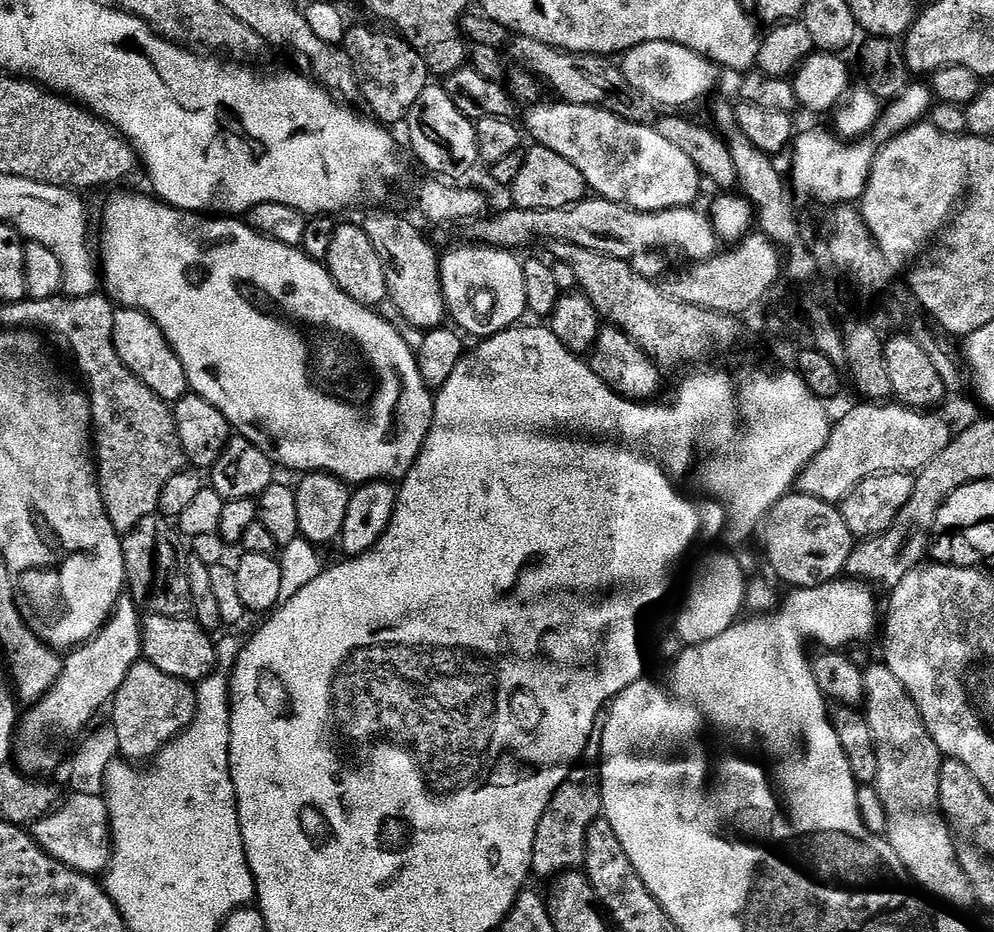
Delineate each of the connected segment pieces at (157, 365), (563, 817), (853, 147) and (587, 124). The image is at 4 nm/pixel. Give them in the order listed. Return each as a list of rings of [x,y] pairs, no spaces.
[[[116,308],[114,314],[114,350],[118,358],[122,358],[124,365],[130,369],[135,376],[158,398],[175,402],[182,397],[189,395],[188,379],[186,370],[182,370],[182,362],[178,354],[166,342],[162,330],[144,312],[139,312],[137,308]]]
[[[570,778],[552,795],[551,802],[538,822],[532,847],[531,875],[555,878],[562,872],[579,869],[584,864],[584,847],[590,826],[602,816],[600,790],[595,783]]]
[[[913,83],[881,113],[870,138],[844,141],[841,137],[824,130],[808,130],[795,137],[792,144],[793,193],[799,198],[831,206],[846,206],[857,203],[864,195],[865,187],[872,174],[872,164],[880,146],[887,144],[902,132],[921,123],[932,104],[934,96],[927,85]]]
[[[537,102],[527,109],[522,120],[525,133],[533,136],[535,143],[546,150],[554,150],[554,154],[562,154],[566,162],[574,162],[578,170],[582,170],[582,178],[586,178],[589,189],[597,197],[615,204],[625,204],[636,212],[662,212],[675,208],[691,208],[700,196],[702,177],[698,166],[690,160],[690,156],[669,139],[662,138],[656,126],[651,124],[635,124],[632,118],[615,116],[601,108],[578,106],[577,104],[544,104]]]

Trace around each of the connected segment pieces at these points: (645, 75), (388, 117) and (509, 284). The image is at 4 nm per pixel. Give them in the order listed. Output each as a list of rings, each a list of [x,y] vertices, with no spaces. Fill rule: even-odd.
[[[646,42],[623,53],[622,71],[629,89],[641,92],[656,104],[665,104],[668,110],[680,110],[683,104],[700,100],[716,84],[717,65],[705,60],[694,50],[674,42]]]
[[[349,27],[342,49],[349,56],[359,95],[368,103],[369,110],[373,112],[371,115],[381,125],[393,126],[399,120],[400,123],[407,121],[408,111],[414,102],[418,102],[418,94],[430,87],[430,73],[418,50],[414,50],[403,36],[388,32]]]
[[[468,246],[447,249],[440,256],[440,285],[444,291],[444,306],[449,317],[456,319],[461,333],[487,338],[497,336],[507,328],[519,325],[526,316],[526,278],[521,257],[506,248]]]

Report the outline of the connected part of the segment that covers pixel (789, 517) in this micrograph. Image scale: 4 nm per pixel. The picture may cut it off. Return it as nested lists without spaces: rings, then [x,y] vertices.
[[[803,494],[786,495],[776,503],[776,508],[766,521],[763,536],[764,544],[768,547],[768,560],[772,563],[773,570],[786,583],[792,584],[788,586],[793,589],[817,588],[820,584],[831,584],[833,580],[843,577],[844,567],[854,547],[854,537],[846,526],[843,511],[835,504],[828,504],[825,500]]]

